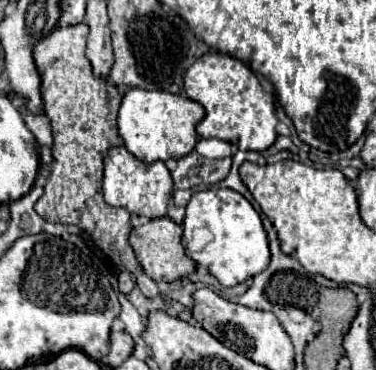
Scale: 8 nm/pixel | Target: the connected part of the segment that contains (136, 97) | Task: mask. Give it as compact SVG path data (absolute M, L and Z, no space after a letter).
M132 87L126 91L118 111L118 131L124 139L124 147L140 161L154 163L166 161L170 157L178 159L188 155L196 143L196 125L204 119L204 107L184 95L174 95L168 91L146 91Z

